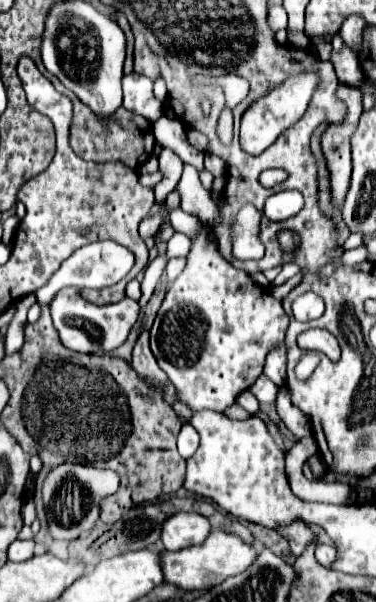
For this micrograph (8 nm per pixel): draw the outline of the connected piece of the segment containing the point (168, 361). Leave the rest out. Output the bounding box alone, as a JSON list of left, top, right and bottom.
[151,224,289,412]

